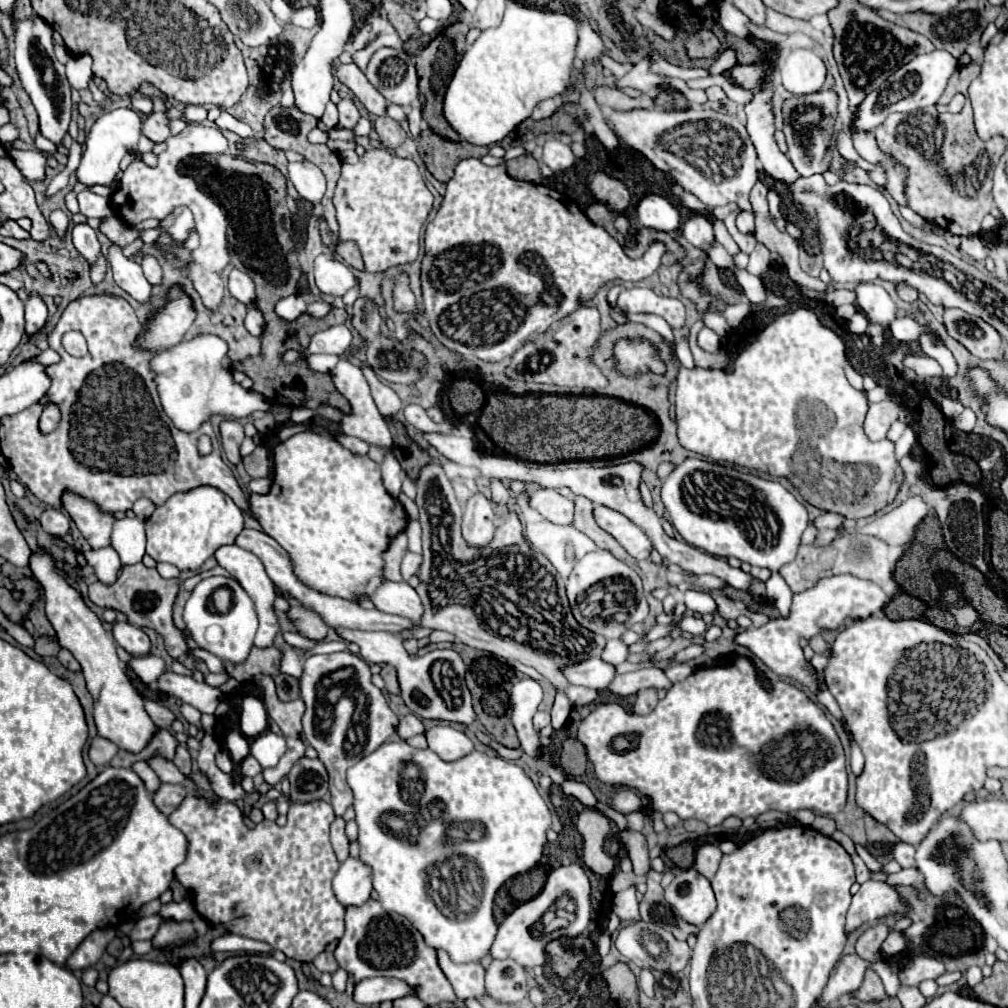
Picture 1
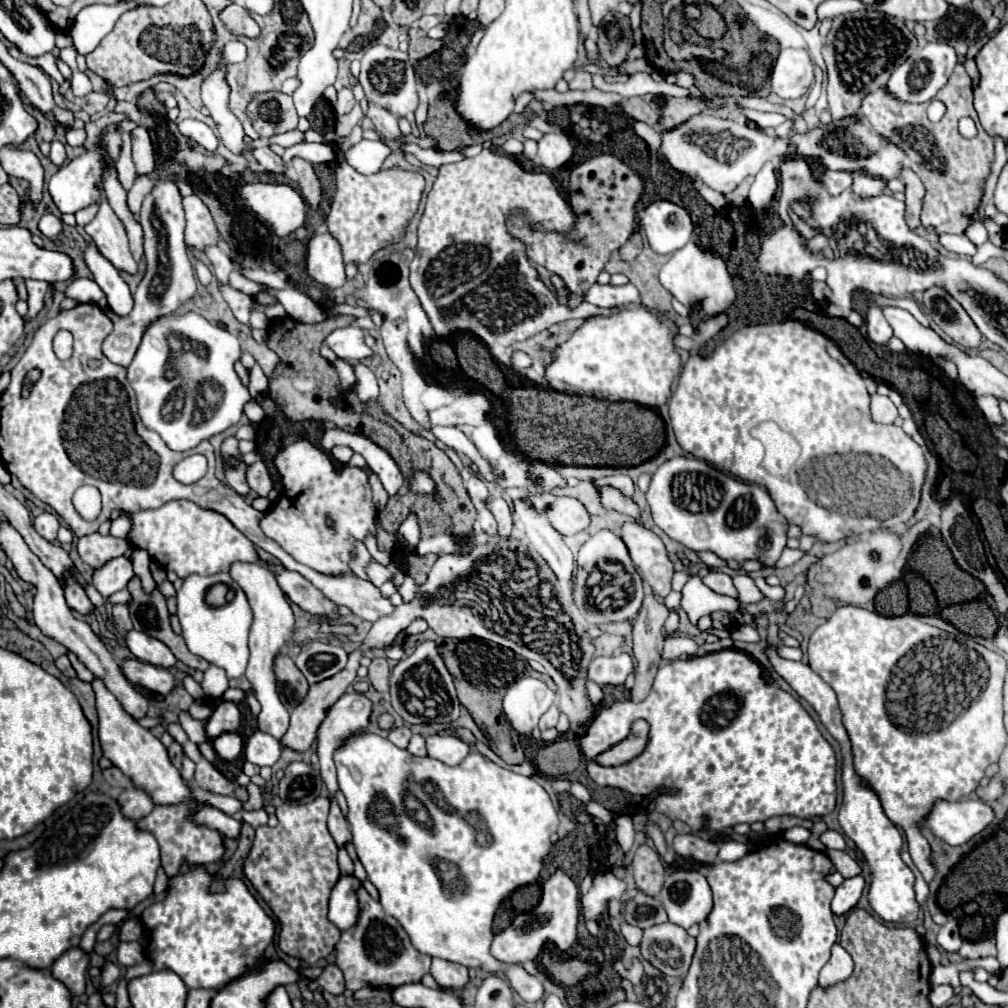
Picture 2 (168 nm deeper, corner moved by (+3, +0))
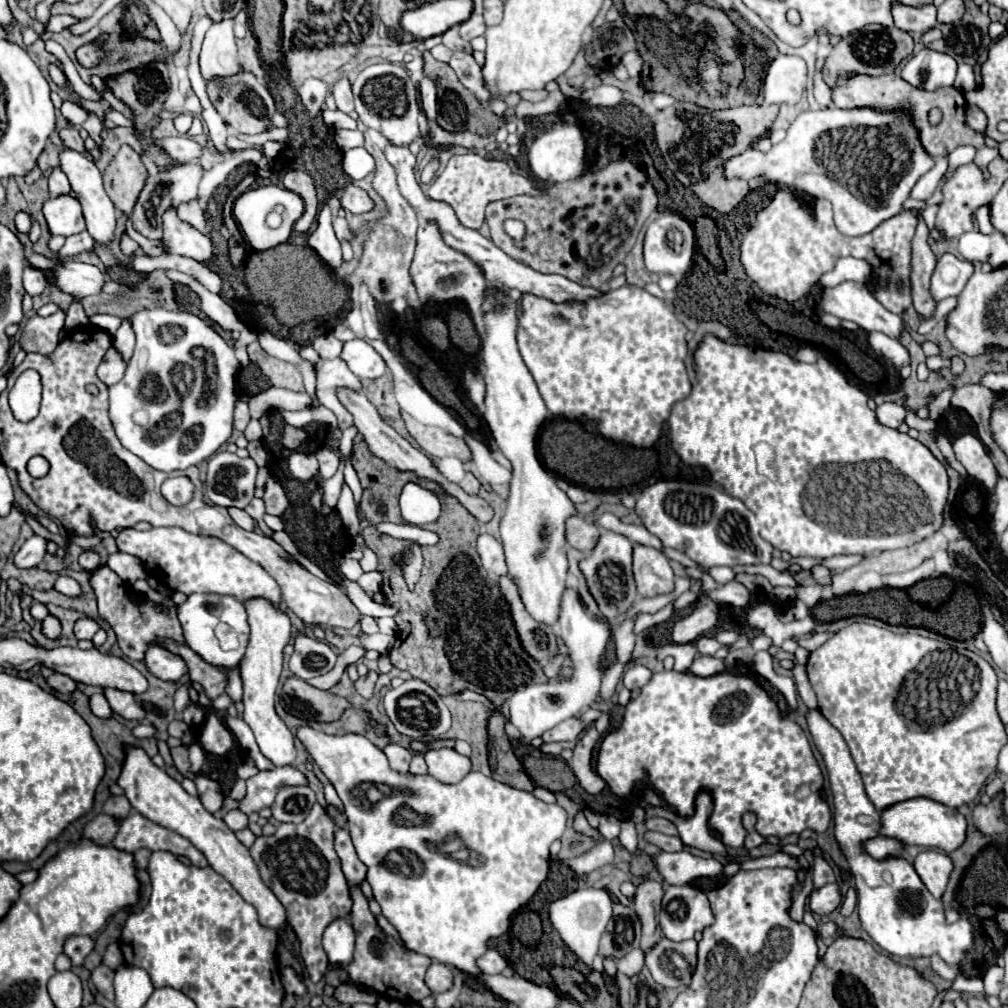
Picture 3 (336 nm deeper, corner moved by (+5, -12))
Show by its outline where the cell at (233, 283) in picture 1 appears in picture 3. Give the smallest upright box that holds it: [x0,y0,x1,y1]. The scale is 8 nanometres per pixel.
[163,208,213,264]

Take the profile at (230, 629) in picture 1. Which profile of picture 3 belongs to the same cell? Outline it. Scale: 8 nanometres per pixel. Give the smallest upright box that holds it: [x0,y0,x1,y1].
[179,594,249,702]

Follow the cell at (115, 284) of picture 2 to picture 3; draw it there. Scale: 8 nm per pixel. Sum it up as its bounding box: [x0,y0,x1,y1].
[113,322,135,362]

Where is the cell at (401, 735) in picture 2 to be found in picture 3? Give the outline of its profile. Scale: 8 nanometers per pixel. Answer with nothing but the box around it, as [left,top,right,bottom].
[383,744,411,774]

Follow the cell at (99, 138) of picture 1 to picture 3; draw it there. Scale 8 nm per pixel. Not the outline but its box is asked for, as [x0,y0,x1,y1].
[43,196,85,236]

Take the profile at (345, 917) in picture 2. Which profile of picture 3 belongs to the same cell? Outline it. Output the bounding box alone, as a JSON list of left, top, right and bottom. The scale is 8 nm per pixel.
[323,918,355,966]

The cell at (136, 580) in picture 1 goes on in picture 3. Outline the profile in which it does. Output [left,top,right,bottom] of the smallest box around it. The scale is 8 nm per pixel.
[161,640,227,700]

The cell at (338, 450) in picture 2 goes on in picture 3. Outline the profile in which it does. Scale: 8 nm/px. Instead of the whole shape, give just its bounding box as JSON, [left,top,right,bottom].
[315,448,339,478]

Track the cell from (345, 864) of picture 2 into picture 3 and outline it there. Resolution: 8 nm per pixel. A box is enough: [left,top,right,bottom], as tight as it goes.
[345,886,431,1002]

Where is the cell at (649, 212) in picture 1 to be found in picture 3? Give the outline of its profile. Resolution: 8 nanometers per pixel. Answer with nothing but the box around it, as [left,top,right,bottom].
[645,214,695,276]

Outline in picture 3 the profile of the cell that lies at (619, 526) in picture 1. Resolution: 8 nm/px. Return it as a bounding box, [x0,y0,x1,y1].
[633,544,673,596]

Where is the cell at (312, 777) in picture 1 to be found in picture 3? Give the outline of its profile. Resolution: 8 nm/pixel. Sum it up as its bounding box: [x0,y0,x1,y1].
[271,786,315,822]

